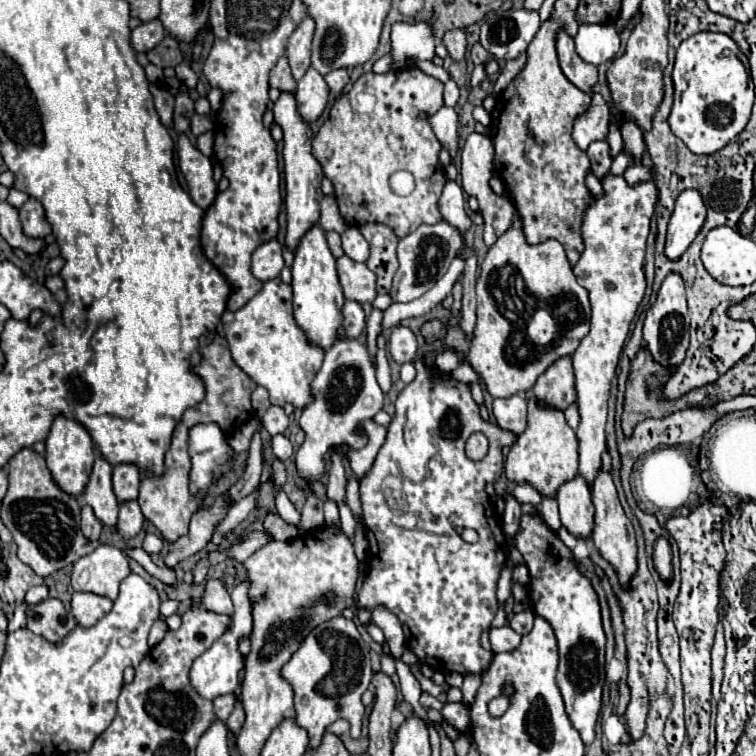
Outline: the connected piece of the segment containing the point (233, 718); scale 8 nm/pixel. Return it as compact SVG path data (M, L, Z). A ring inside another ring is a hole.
M238 703L236 709L232 711L232 715L230 715L228 721L226 721L226 725L228 725L228 729L234 733L234 737L240 733L240 729L242 729L242 725L244 725L244 719L246 719L244 709L242 709L242 705Z

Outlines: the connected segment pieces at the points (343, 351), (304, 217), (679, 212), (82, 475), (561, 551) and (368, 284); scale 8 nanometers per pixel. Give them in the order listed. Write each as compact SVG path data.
M342 339L342 341L336 341L328 351L326 351L326 357L324 357L324 363L316 375L316 379L312 381L312 391L314 391L314 403L310 407L306 407L302 411L302 417L300 417L300 427L306 431L306 439L304 443L300 445L300 451L296 453L296 467L298 467L298 473L300 477L304 477L308 483L320 479L320 475L324 473L324 465L326 465L326 455L332 447L340 445L340 443L348 443L352 447L362 447L358 445L358 439L354 437L354 427L358 421L362 419L368 419L368 417L374 417L380 409L382 409L382 399L384 399L384 393L382 389L378 387L376 383L376 367L374 367L374 361L370 359L370 353L368 353L368 345L358 341L358 339Z
M284 91L280 99L274 103L272 108L274 121L282 127L283 131L283 161L284 161L284 183L286 183L286 247L296 249L302 235L318 221L320 217L320 181L322 181L322 165L310 151L312 143L312 129L310 125L300 117L296 107L296 97L290 91Z
M696 189L682 191L676 199L676 207L668 223L666 255L670 259L678 259L688 249L688 245L702 229L704 219L706 219L706 205L702 201L702 195Z
M58 415L46 437L46 463L48 463L48 469L54 477L54 481L58 483L58 487L62 487L62 491L66 491L70 495L80 495L88 483L92 463L94 463L94 441L92 441L88 429L82 423L78 423L76 419Z
M524 513L520 519L520 531L516 533L516 549L522 553L526 567L530 569L530 601L532 611L546 619L558 639L560 665L558 665L558 689L564 697L566 713L572 725L582 735L582 741L590 745L594 741L594 727L600 713L600 697L604 683L604 629L598 595L586 575L580 573L576 557L560 537L546 525L540 513Z
M342 255L336 261L340 285L346 299L358 303L372 303L376 297L376 275L366 267L366 263L356 263Z

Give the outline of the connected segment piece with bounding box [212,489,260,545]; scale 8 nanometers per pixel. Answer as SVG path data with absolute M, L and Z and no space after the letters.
M254 489L250 495L246 495L246 497L242 497L238 503L234 503L232 505L232 509L228 511L228 515L226 515L226 519L218 525L218 531L214 531L214 539L212 539L212 543L220 543L222 541L222 537L226 535L226 533L230 533L252 509L254 509L254 505L256 505L256 499L258 499L258 495L260 495L260 489Z

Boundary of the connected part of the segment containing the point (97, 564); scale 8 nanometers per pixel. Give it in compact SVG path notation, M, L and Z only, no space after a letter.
M100 545L74 563L72 587L74 591L88 591L116 599L118 585L128 575L128 557L118 547Z

